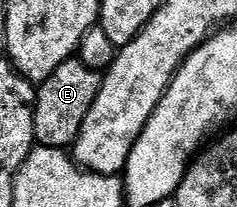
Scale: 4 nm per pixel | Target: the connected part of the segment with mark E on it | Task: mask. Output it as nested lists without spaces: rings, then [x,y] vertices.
[[[78,59],[61,63],[49,79],[38,86],[35,94],[35,139],[45,147],[66,150],[74,146],[81,123],[93,107],[93,99],[97,99],[97,91],[103,82],[102,76],[96,70],[85,67]]]

